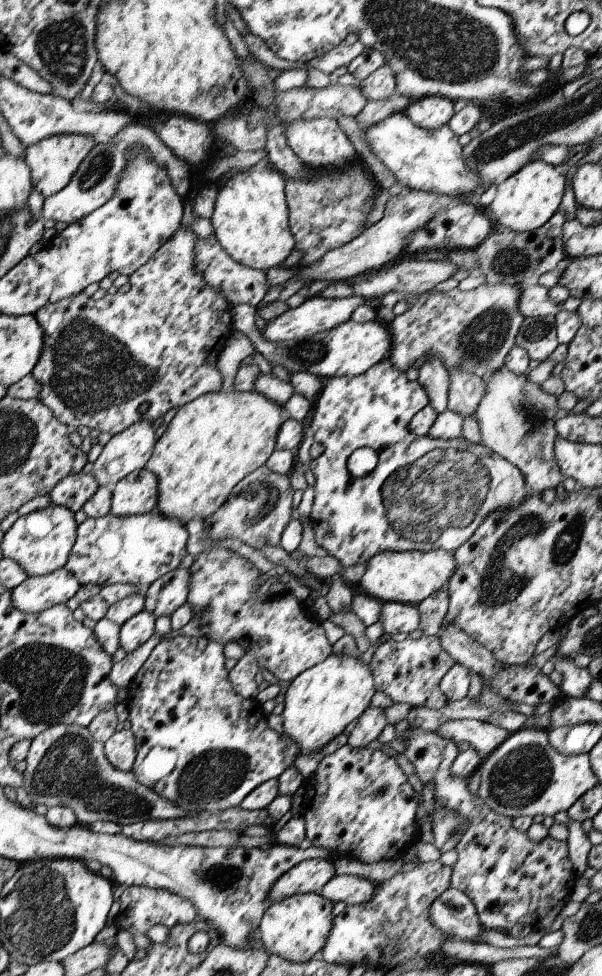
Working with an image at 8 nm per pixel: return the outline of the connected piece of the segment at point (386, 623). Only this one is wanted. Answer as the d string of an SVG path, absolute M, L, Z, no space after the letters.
M384 602L380 612L380 623L386 634L406 633L416 630L420 626L420 612L417 605Z

